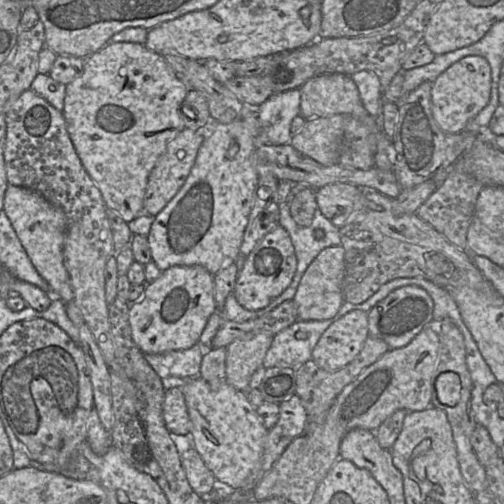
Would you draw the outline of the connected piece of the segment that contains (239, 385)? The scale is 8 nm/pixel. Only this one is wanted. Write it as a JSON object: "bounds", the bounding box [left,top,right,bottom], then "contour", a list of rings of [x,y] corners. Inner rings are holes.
{"bounds":[225,333,273,392],"contour":[[[261,333],[251,339],[235,339],[226,347],[225,380],[240,391],[248,392],[254,372],[262,366],[273,335]]]}

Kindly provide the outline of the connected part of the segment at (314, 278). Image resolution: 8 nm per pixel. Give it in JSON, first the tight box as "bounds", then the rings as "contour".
{"bounds":[293,246,344,321],"contour":[[[342,246],[324,248],[306,269],[293,298],[293,302],[297,309],[298,320],[321,321],[333,318],[344,302],[344,275],[344,248]]]}

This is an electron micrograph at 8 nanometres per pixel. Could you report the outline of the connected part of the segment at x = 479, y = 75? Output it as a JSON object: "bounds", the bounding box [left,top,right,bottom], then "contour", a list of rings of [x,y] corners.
{"bounds":[431,55,491,133],"contour":[[[471,55],[453,63],[432,82],[431,109],[437,125],[446,133],[464,131],[488,104],[491,82],[491,67],[484,57]]]}

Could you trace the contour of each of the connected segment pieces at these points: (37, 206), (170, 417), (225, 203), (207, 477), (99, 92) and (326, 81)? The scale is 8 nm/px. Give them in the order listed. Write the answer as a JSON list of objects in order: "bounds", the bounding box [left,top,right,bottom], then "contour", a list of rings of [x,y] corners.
[{"bounds":[2,185,74,304],"contour":[[[8,185],[2,211],[8,217],[33,267],[49,285],[54,298],[61,299],[65,304],[72,302],[74,293],[63,262],[63,247],[67,231],[67,218],[63,210],[36,192]]]},{"bounds":[163,387,191,436],"contour":[[[179,387],[166,389],[163,401],[163,418],[172,436],[191,433],[191,420],[184,394]]]},{"bounds":[147,110,267,275],"contour":[[[258,110],[244,113],[241,119],[229,124],[209,121],[204,127],[207,127],[205,139],[200,145],[189,176],[178,193],[154,217],[147,236],[152,262],[161,271],[174,266],[202,266],[215,275],[241,257],[240,247],[259,181],[253,165],[253,155],[257,146],[267,143],[258,118]]]},{"bounds":[180,447,217,496],"contour":[[[193,447],[182,451],[180,459],[186,478],[195,493],[207,496],[217,487],[214,475]]]},{"bounds":[63,42,190,223],"contour":[[[132,42],[108,43],[99,51],[91,54],[89,57],[85,58],[81,73],[72,82],[66,85],[63,116],[67,133],[74,150],[94,185],[99,189],[106,207],[114,210],[126,223],[144,213],[144,197],[149,175],[166,151],[167,144],[184,128],[184,123],[179,114],[179,107],[183,103],[190,88],[188,83],[175,76],[174,71],[167,64],[164,56],[146,48],[144,44]]]},{"bounds":[300,74,371,120],"contour":[[[322,74],[310,78],[300,88],[300,114],[307,120],[335,114],[354,118],[371,116],[363,106],[351,75]]]}]

